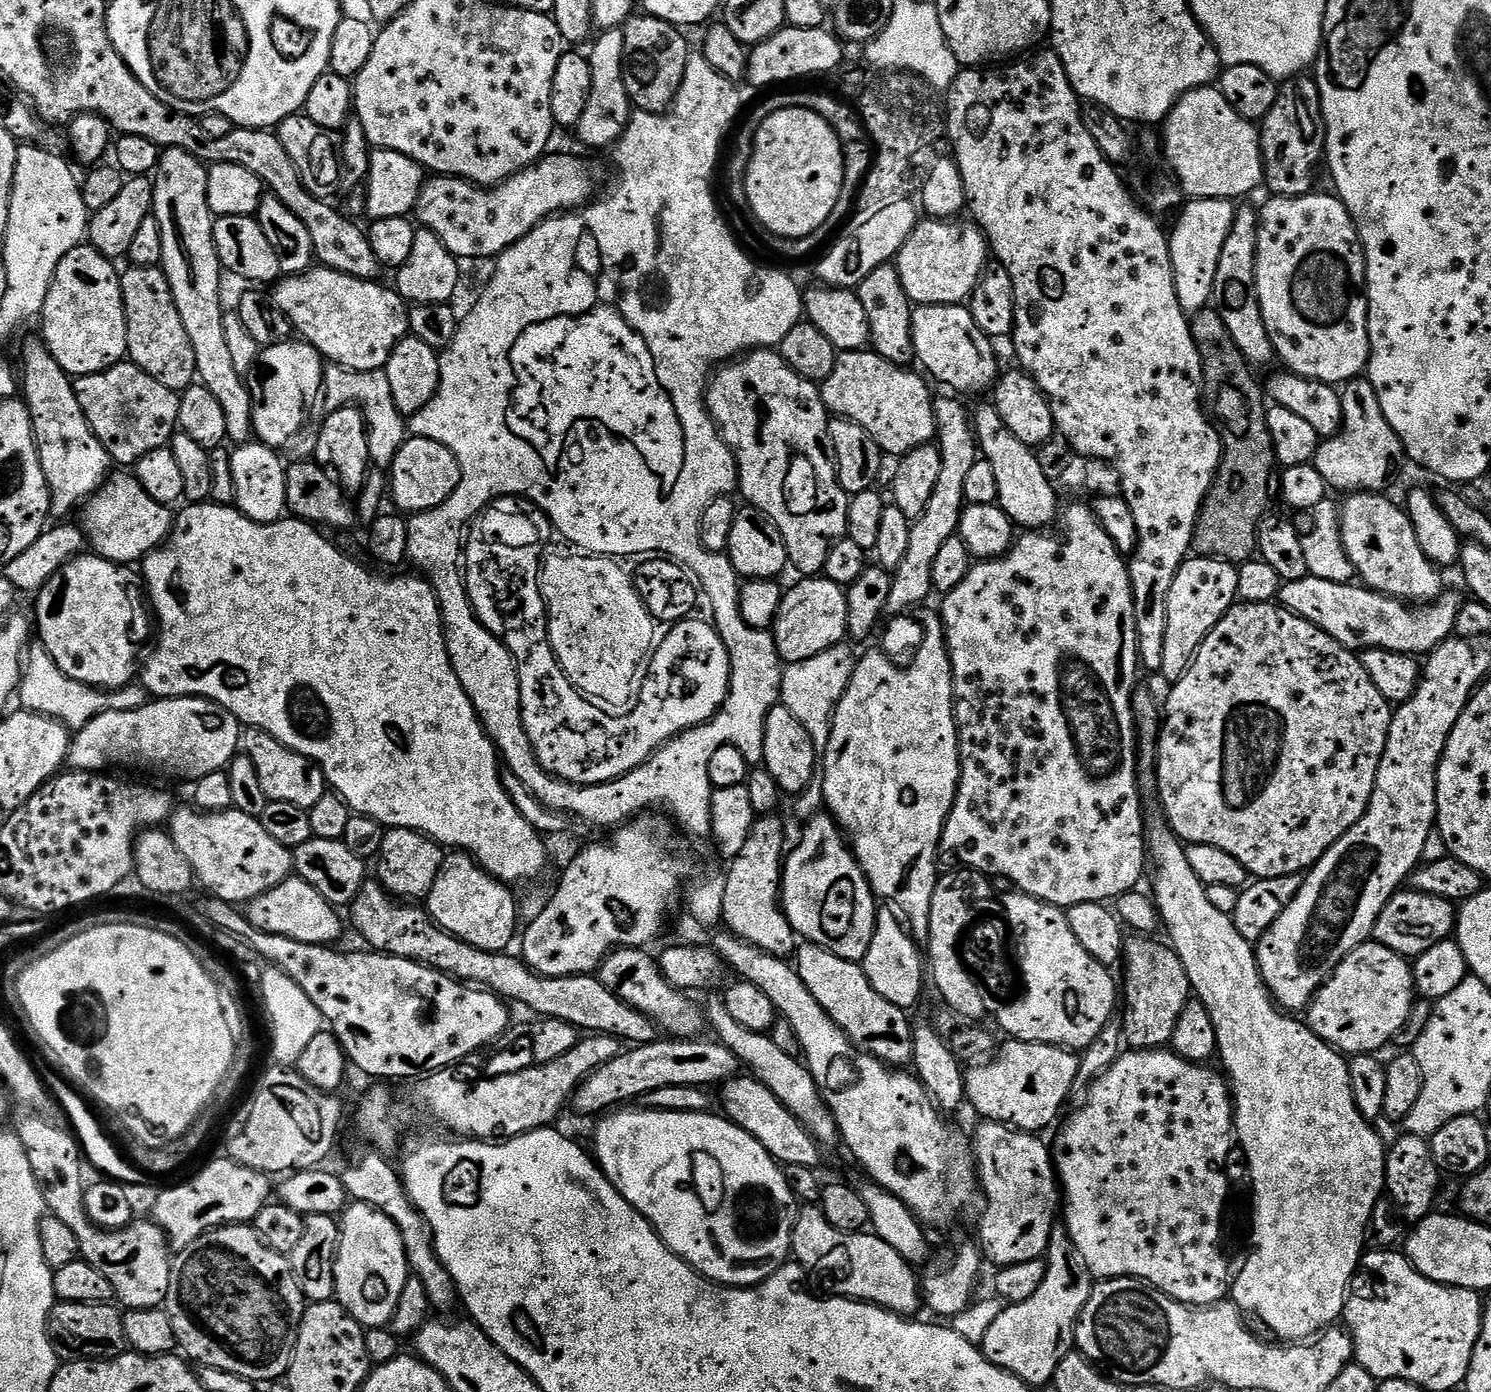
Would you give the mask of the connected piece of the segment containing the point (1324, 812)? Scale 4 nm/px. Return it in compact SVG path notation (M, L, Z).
M1237 602L1233 604L1230 611L1220 619L1218 626L1214 626L1214 630L1202 642L1202 646L1196 652L1196 659L1188 667L1187 674L1182 679L1175 681L1171 685L1171 688L1172 693L1169 694L1168 701L1163 701L1162 704L1162 727L1160 729L1160 742L1156 750L1156 792L1158 793L1158 797L1160 796L1161 806L1164 807L1165 817L1163 816L1163 819L1181 841L1188 844L1218 846L1218 850L1226 850L1226 854L1230 854L1230 858L1238 858L1238 862L1242 862L1242 866L1248 872L1249 877L1257 880L1282 878L1283 876L1295 876L1307 873L1308 869L1322 858L1322 854L1326 854L1326 850L1330 850L1330 846L1334 846L1334 842L1338 842L1338 838L1342 838L1342 834L1350 831L1366 814L1368 803L1374 794L1380 759L1386 750L1388 731L1390 730L1394 708L1390 701L1378 690L1378 686L1374 686L1374 682L1370 682L1370 674L1366 674L1363 659L1353 649L1343 648L1337 640L1330 638L1330 634L1326 634L1318 626L1306 622L1306 618L1302 618L1298 614L1280 607L1279 603L1276 602L1271 604L1245 604Z

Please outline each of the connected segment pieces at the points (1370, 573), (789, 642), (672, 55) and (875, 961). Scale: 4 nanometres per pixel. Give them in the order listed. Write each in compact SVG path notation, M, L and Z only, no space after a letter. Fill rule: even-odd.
M1354 492L1345 499L1348 501L1344 505L1339 505L1342 546L1350 558L1353 573L1361 576L1363 587L1393 596L1395 600L1427 604L1445 591L1441 569L1422 554L1407 511L1386 497L1375 492Z
M804 578L791 589L785 591L782 602L778 606L776 621L772 623L770 629L774 642L778 646L778 654L785 665L797 664L806 658L814 658L822 654L822 650L832 648L841 643L848 636L848 619L846 610L848 609L848 594L841 585L827 578Z
M633 14L622 29L624 33L624 85L629 100L639 111L664 114L672 107L690 55L688 40L681 29L662 18Z
M884 906L877 911L876 929L864 955L862 967L870 986L878 990L886 1002L894 1002L894 1006L905 1010L912 1010L919 1002L924 992L924 980L926 984L926 956L895 907Z

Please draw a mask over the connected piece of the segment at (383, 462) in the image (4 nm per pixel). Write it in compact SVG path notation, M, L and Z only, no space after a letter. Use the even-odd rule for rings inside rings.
M331 363L325 367L323 391L327 413L351 404L364 413L364 421L368 423L368 454L371 463L376 466L391 466L406 439L406 417L398 410L398 406L394 406L394 394L390 394L387 371L356 372Z

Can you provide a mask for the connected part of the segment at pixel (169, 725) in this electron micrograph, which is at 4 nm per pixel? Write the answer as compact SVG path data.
M170 696L167 698L156 698L151 701L153 704L144 704L141 708L130 708L126 712L104 712L101 716L89 719L71 737L68 745L67 763L77 772L103 772L116 770L112 768L141 768L144 772L161 772L164 776L173 776L176 780L189 780L195 782L206 778L206 774L223 772L228 767L228 763L238 754L238 749L242 744L242 725L230 710L226 710L220 704L215 704L213 700L205 700L202 696Z

